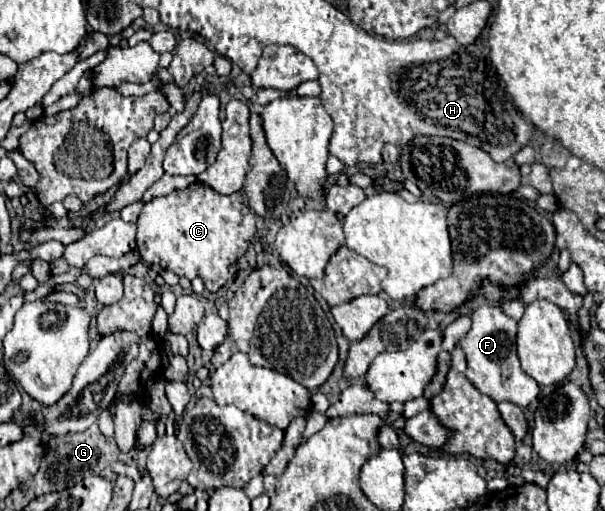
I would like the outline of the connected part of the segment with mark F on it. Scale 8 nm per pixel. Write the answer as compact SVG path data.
M486 304L472 312L472 328L460 340L460 346L468 360L466 376L482 394L490 396L494 402L506 400L526 408L532 400L538 398L540 386L520 368L516 354L516 330L518 324L510 316L506 316L500 306Z

